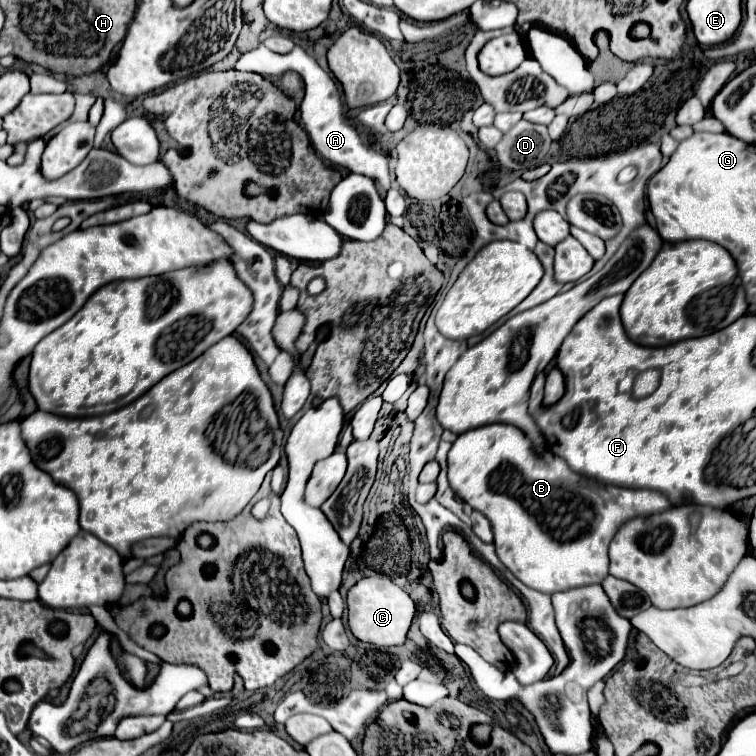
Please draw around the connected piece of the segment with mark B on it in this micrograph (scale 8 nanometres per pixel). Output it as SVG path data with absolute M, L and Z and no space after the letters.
M504 423L484 425L458 435L448 451L448 481L462 501L476 511L486 513L492 521L496 553L514 577L524 585L550 595L556 591L602 583L602 579L608 577L608 545L618 531L618 525L630 517L654 515L670 509L670 499L664 493L604 485L570 471L558 455L542 453L542 457L538 457L530 439L518 427Z

